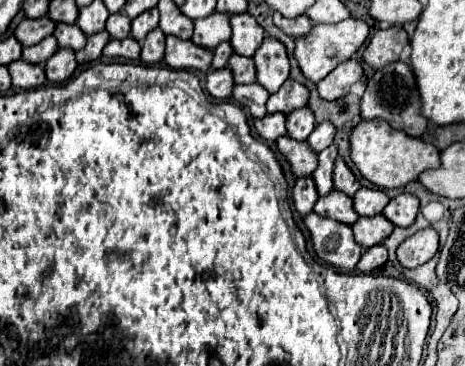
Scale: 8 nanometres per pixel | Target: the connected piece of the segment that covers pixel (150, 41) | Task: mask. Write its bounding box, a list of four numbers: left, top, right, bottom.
[141,27,165,65]

